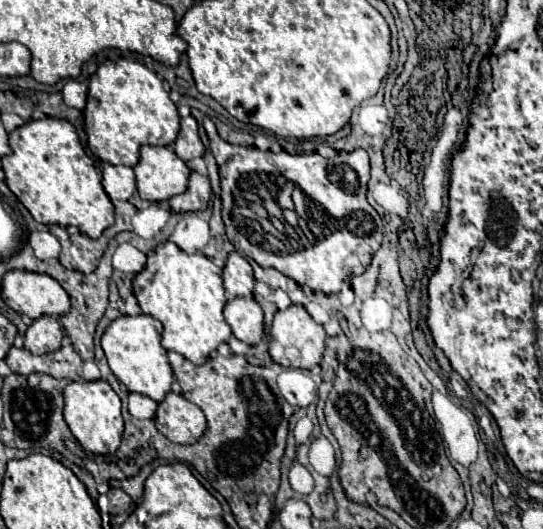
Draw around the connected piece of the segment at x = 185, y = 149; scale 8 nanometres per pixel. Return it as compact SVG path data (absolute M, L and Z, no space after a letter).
M192 116L182 118L180 126L182 128L180 128L180 134L178 134L176 142L174 142L174 152L184 162L190 162L190 160L194 160L198 156L204 156L206 150L204 150L204 144L202 144L200 136L198 136L198 124L196 124L196 120Z

